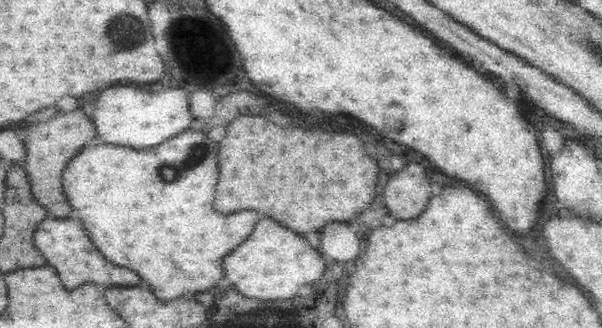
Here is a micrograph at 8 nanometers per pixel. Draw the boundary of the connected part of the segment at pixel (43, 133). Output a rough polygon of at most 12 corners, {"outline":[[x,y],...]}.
{"outline":[[76,109],[26,127],[28,192],[45,216],[72,218],[60,169],[94,135]]}

